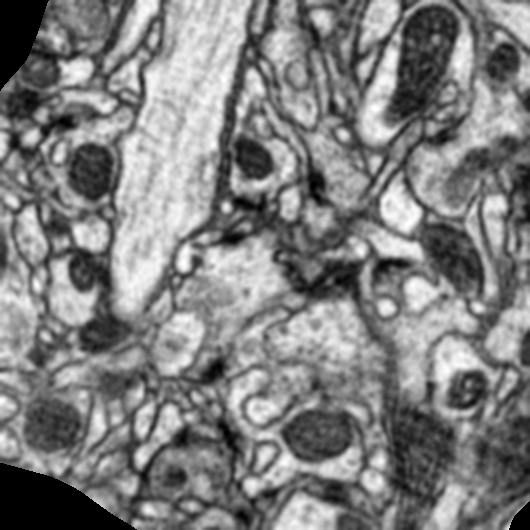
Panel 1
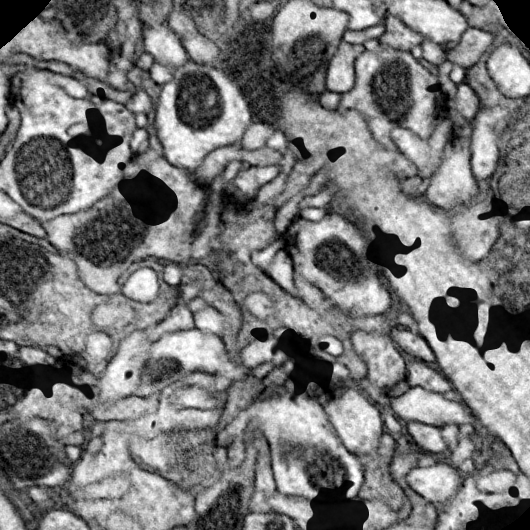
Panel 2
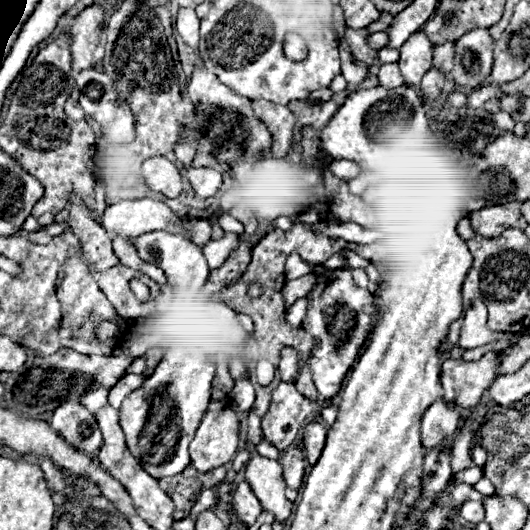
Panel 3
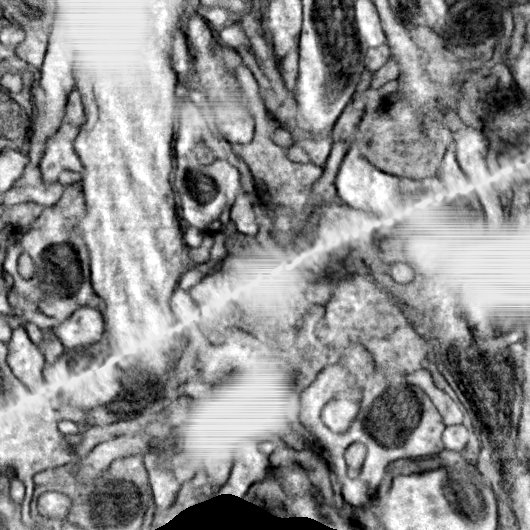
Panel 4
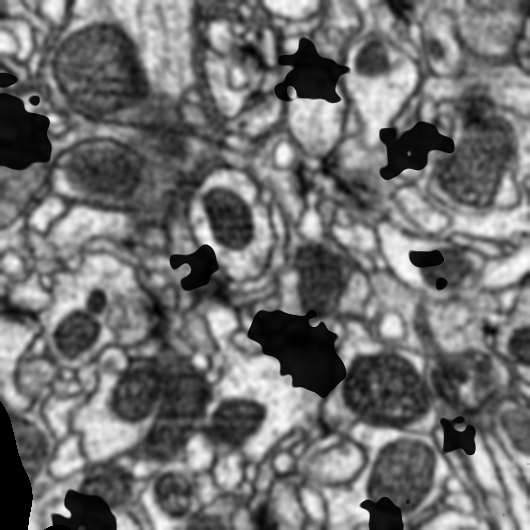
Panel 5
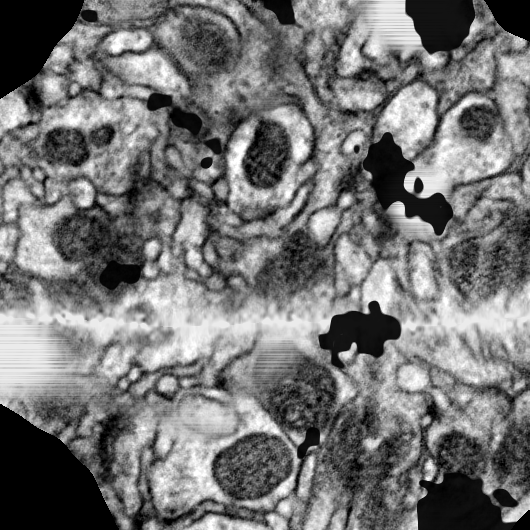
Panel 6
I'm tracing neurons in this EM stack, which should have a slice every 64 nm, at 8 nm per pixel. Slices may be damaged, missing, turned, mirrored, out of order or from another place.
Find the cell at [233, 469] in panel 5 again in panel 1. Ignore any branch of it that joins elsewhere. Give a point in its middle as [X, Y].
[142, 421]

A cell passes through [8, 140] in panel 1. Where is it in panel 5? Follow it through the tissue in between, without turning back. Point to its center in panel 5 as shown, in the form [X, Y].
[7, 337]

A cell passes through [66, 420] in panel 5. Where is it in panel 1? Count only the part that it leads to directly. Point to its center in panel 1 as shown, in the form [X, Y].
[33, 243]

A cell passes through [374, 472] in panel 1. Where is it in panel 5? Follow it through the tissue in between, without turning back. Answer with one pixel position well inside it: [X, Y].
[463, 502]

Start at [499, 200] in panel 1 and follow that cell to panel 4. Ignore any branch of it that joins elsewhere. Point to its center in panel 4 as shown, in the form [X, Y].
[470, 145]

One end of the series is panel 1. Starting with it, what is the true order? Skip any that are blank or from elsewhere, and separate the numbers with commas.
1, 4, 3, 2, 6, 5

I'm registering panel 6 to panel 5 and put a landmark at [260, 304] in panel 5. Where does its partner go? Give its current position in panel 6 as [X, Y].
[229, 243]

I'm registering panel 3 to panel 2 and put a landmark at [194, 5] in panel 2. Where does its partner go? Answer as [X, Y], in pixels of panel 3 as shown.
[463, 63]

